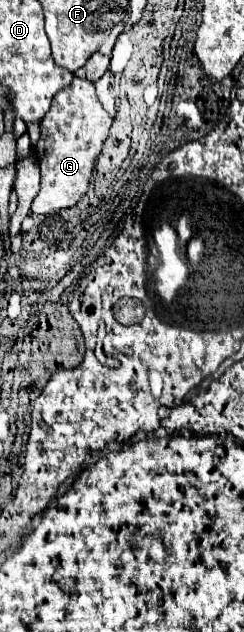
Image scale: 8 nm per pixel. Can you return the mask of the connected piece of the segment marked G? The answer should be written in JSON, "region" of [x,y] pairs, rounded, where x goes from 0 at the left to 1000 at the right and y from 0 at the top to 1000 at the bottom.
{"region":[[[303,122],[270,141],[221,150],[205,176],[164,191],[172,214],[139,233],[139,248],[172,271],[172,299],[131,318],[131,337],[205,340],[246,331],[303,328],[344,312],[451,198],[459,185],[410,166],[377,128]]]}

